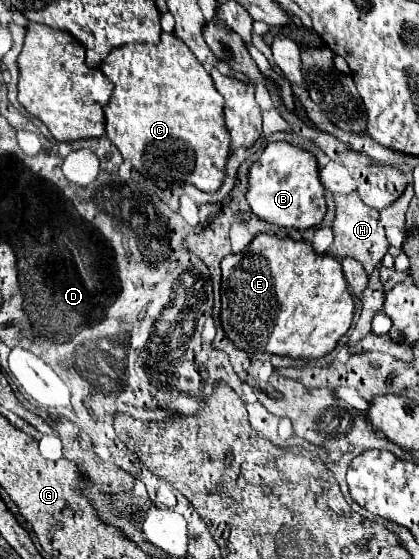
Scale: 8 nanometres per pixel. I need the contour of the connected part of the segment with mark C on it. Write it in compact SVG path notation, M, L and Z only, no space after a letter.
M163 32L161 42L157 46L155 44L127 44L127 46L111 50L109 56L99 64L99 70L113 82L113 94L103 108L103 112L105 112L105 136L119 148L121 156L125 160L129 160L137 172L141 172L145 178L155 182L155 186L159 186L159 188L175 188L175 186L183 186L183 184L193 184L203 192L215 192L221 186L223 176L225 176L225 162L229 156L229 132L227 132L225 120L223 120L223 96L215 90L211 76L199 64L195 54L175 34Z

